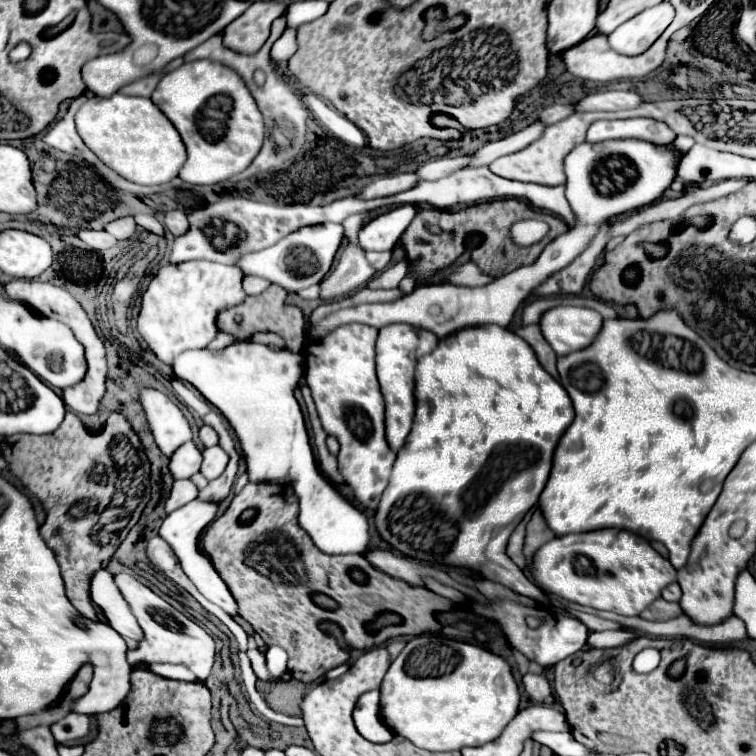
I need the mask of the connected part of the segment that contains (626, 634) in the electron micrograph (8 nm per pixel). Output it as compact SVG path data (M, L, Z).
M618 629L618 631L591 632L587 644L592 648L615 648L622 647L630 641L634 641L638 635L628 629Z

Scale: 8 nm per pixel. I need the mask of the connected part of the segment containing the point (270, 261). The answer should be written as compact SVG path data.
M338 223L302 227L264 251L242 255L242 259L238 261L238 267L244 271L244 275L256 275L256 277L268 279L270 283L284 287L286 291L298 291L298 289L310 287L312 283L322 281L322 277L332 267L334 255L338 251L342 239L344 239L344 227Z

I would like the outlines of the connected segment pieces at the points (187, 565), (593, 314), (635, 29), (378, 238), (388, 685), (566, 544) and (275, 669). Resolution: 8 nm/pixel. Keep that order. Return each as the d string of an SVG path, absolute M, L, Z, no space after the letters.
M194 499L194 501L186 503L186 505L182 505L180 509L172 511L172 513L164 519L164 523L162 523L162 527L160 527L160 537L172 547L172 551L174 551L176 557L180 559L180 565L182 565L184 573L186 573L186 575L190 577L190 581L198 587L198 591L200 591L206 599L210 599L212 603L216 603L216 605L220 605L222 609L226 609L232 617L236 617L236 615L238 615L238 605L236 605L236 601L234 601L230 589L226 587L226 583L224 583L222 577L218 575L218 571L214 569L214 565L210 563L210 559L204 557L204 555L200 553L200 549L198 549L198 537L200 537L202 529L216 517L216 511L218 511L218 503Z
M554 307L542 317L540 329L556 355L568 355L594 343L602 315L588 307Z
M662 1L656 7L650 7L630 21L622 23L614 33L608 35L610 47L620 55L640 55L664 33L664 29L674 19L674 7L668 1Z
M400 205L384 215L378 215L366 227L362 227L362 245L366 251L388 251L396 245L400 235L414 219L416 209L412 205Z
M442 633L412 637L392 661L380 687L386 725L428 751L456 751L494 741L514 719L518 705L518 683L500 655Z
M596 529L554 537L542 545L534 555L532 577L560 599L632 617L640 615L666 585L676 581L676 569L652 549L648 539L626 529Z
M272 645L268 651L266 651L266 659L268 659L268 667L272 671L272 675L282 675L286 671L286 661L288 661L288 655L282 647L278 645Z

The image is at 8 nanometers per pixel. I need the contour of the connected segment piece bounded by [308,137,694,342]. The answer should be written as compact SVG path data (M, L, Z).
M676 137L676 141L668 147L650 145L646 141L634 141L634 139L622 139L622 141L604 141L604 143L582 143L574 147L566 161L566 199L570 203L570 209L574 213L574 227L570 233L558 235L554 241L550 241L540 257L528 265L520 267L500 279L494 279L492 283L484 287L466 287L466 285L452 285L452 283L440 283L440 285L424 285L418 287L412 295L406 295L402 301L386 303L386 305L358 305L348 309L341 309L330 314L319 323L311 326L308 337L311 342L320 341L336 327L346 323L366 323L376 329L390 325L390 323L410 323L424 329L430 329L438 337L446 337L458 329L474 327L474 325L486 325L496 323L506 327L520 303L538 287L538 283L546 281L550 273L564 269L568 263L572 263L594 239L594 235L600 231L600 225L604 221L610 221L612 217L620 213L628 213L640 207L646 207L662 197L662 193L670 187L670 183L676 177L676 167L680 157L694 145L690 137Z

